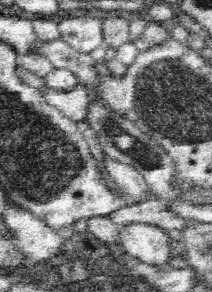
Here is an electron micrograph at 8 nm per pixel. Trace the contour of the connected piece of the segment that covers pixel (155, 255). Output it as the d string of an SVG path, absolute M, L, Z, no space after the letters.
M128 222L119 226L119 243L132 259L142 260L154 267L169 263L171 242L168 233L150 223Z

